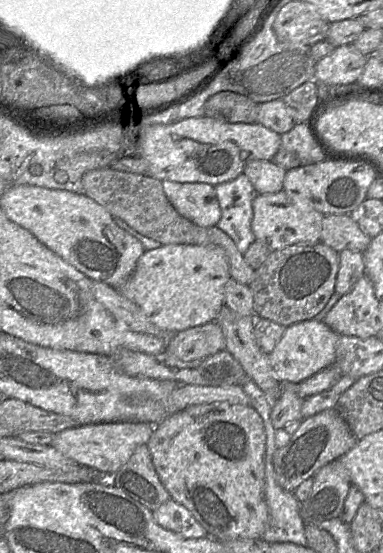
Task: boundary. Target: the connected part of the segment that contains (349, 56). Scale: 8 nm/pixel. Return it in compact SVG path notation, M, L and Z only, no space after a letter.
M353 44L334 47L333 51L316 61L314 80L328 85L347 85L357 82L367 56Z

